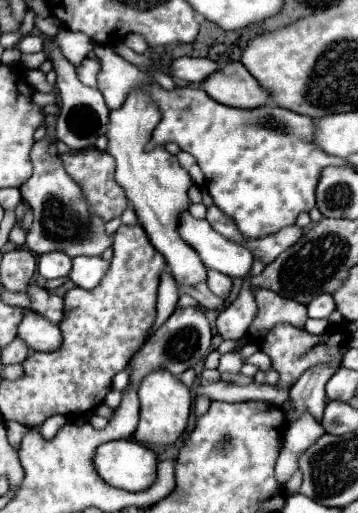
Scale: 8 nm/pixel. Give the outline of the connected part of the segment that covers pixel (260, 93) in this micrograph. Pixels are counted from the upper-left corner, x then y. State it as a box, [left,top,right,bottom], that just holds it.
[204,62,272,108]

